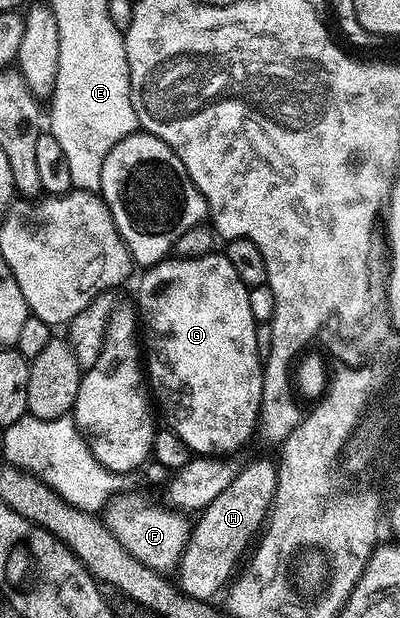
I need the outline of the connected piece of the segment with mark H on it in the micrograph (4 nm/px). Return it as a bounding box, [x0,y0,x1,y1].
[177,459,277,601]

